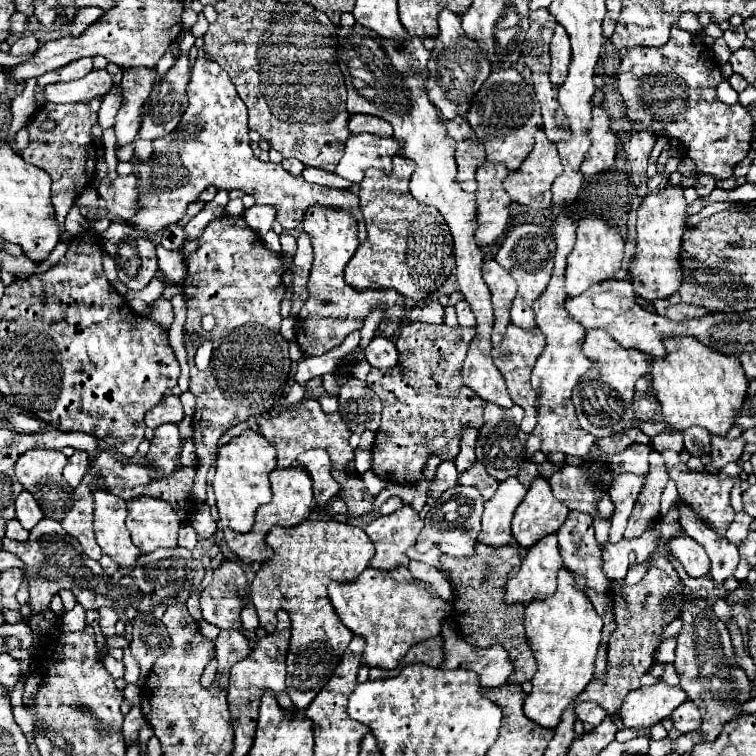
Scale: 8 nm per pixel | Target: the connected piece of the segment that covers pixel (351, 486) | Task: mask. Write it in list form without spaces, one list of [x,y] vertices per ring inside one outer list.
[[[349,477],[351,481],[345,481],[341,485],[345,485],[345,489],[341,489],[339,497],[343,497],[343,501],[347,503],[347,517],[359,517],[363,513],[373,511],[371,501],[373,497],[365,491],[365,485],[361,481],[361,477]]]

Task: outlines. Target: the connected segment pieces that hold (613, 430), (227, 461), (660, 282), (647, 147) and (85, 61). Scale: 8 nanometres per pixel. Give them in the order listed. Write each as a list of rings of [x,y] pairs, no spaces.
[[[589,329],[583,337],[581,351],[591,361],[591,369],[573,387],[573,405],[579,423],[597,439],[621,435],[635,419],[633,385],[649,371],[649,357],[639,349],[625,349],[617,345],[617,341],[613,341],[613,337],[609,337],[603,329]]]
[[[245,429],[239,437],[233,437],[219,449],[215,469],[217,473],[213,479],[213,489],[217,497],[219,519],[233,531],[247,533],[255,523],[257,509],[271,499],[269,473],[275,469],[275,449],[269,445],[269,441],[265,441],[265,437],[261,437],[261,433]]]
[[[667,183],[655,195],[647,195],[637,209],[637,239],[635,257],[631,261],[629,273],[633,289],[645,301],[657,301],[673,295],[681,285],[679,273],[679,249],[685,231],[685,199],[683,189]]]
[[[633,131],[629,135],[629,141],[625,145],[627,155],[629,155],[629,163],[631,163],[631,177],[633,183],[639,189],[639,195],[647,195],[647,161],[649,161],[649,153],[655,145],[655,133],[651,131]]]
[[[83,57],[83,59],[77,59],[57,71],[51,71],[51,73],[45,73],[41,75],[37,81],[37,91],[49,81],[49,83],[59,83],[59,81],[73,81],[73,79],[79,79],[79,77],[85,77],[89,71],[91,71],[91,59],[89,57]]]

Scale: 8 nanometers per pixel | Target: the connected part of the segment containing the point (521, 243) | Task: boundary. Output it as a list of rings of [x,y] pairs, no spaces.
[[[523,223],[513,227],[507,235],[503,245],[499,247],[495,259],[513,275],[513,279],[519,285],[519,291],[511,303],[511,323],[519,327],[535,327],[535,317],[531,303],[543,293],[545,285],[549,283],[551,275],[551,265],[553,265],[553,253],[549,251],[549,245],[553,243],[553,231],[545,229],[543,225],[533,225],[533,223]]]

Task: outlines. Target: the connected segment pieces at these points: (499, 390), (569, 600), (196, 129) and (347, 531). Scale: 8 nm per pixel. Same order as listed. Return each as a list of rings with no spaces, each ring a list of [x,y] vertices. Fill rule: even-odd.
[[[353,25],[351,29],[339,29],[339,65],[341,65],[341,73],[345,77],[345,87],[349,91],[347,97],[347,113],[355,115],[355,113],[369,113],[375,117],[381,117],[385,121],[389,121],[395,129],[395,139],[399,143],[403,143],[401,147],[401,155],[405,155],[407,159],[415,159],[415,173],[411,175],[411,183],[409,183],[409,191],[411,195],[423,203],[423,205],[433,205],[447,221],[449,231],[453,235],[453,245],[455,245],[455,283],[459,287],[459,291],[463,293],[465,301],[471,305],[471,311],[477,319],[477,335],[469,345],[467,357],[463,361],[463,383],[467,387],[471,387],[479,397],[483,397],[489,403],[495,403],[499,407],[513,407],[513,399],[507,393],[507,385],[505,379],[501,377],[501,373],[497,371],[497,367],[493,365],[491,359],[491,327],[493,327],[493,307],[491,307],[491,295],[489,289],[481,277],[481,265],[483,265],[483,255],[481,249],[477,247],[473,233],[475,233],[475,195],[473,193],[465,193],[457,183],[455,183],[455,173],[457,173],[457,163],[453,157],[453,141],[449,141],[445,127],[439,123],[437,117],[437,109],[433,107],[433,103],[427,97],[425,91],[425,83],[429,79],[429,69],[427,69],[427,61],[429,61],[429,51],[423,47],[423,39],[419,37],[407,37],[403,47],[397,47],[395,41],[385,41],[385,37],[377,37],[377,33],[369,33],[369,29],[365,29],[363,25]]]
[[[567,567],[557,573],[557,591],[551,597],[529,601],[525,609],[525,633],[535,651],[537,673],[531,679],[533,691],[523,703],[523,711],[541,727],[555,729],[561,713],[593,679],[593,663],[601,643],[603,619],[595,613],[585,591],[575,587]]]
[[[199,55],[189,79],[187,97],[189,107],[181,117],[177,129],[153,141],[153,159],[143,161],[137,169],[141,211],[137,217],[129,219],[129,223],[141,227],[145,233],[155,233],[163,227],[179,223],[185,217],[187,205],[191,201],[197,201],[199,193],[205,187],[213,185],[215,189],[239,189],[243,193],[251,193],[259,205],[277,207],[277,221],[283,225],[283,229],[299,227],[305,211],[315,203],[349,209],[355,212],[357,221],[361,223],[359,241],[365,241],[367,231],[361,219],[357,195],[325,185],[307,183],[301,175],[295,177],[283,169],[281,163],[263,163],[253,155],[247,135],[247,107],[237,95],[229,75],[217,63],[209,63]]]
[[[305,519],[293,527],[275,525],[265,543],[273,547],[273,559],[265,561],[251,583],[251,601],[257,609],[259,623],[273,633],[275,613],[285,609],[291,617],[291,643],[287,649],[287,693],[297,709],[305,709],[325,687],[329,677],[353,639],[353,633],[341,623],[327,597],[331,579],[353,581],[367,569],[375,549],[367,533],[349,523],[335,519]]]

